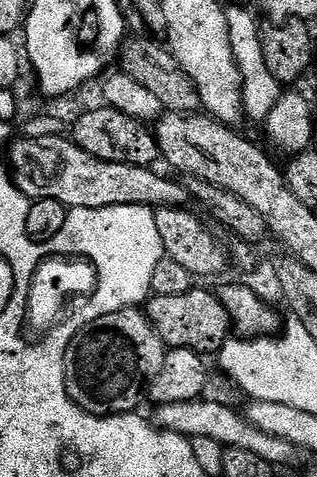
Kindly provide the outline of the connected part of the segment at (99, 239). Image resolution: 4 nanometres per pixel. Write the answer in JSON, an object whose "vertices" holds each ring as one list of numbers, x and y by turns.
{"vertices":[[147,205,71,209,64,231,53,237,48,247,55,254,95,258,97,269,102,269,95,306,91,306,86,316,89,322,112,315,112,311,141,306,151,296,152,275,156,272,156,263,164,256,154,210]]}

